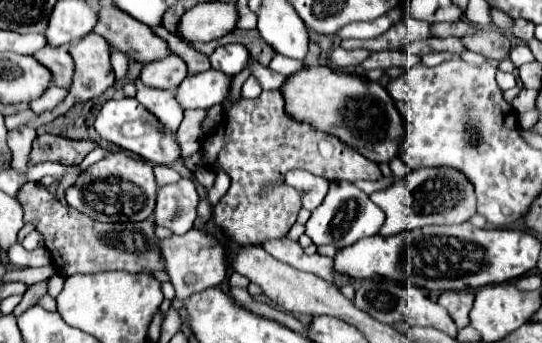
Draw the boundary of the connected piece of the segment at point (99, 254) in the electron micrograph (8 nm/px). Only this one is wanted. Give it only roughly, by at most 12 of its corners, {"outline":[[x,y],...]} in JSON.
{"outline":[[27,182],[17,200],[61,276],[155,272],[151,222],[103,224]]}

